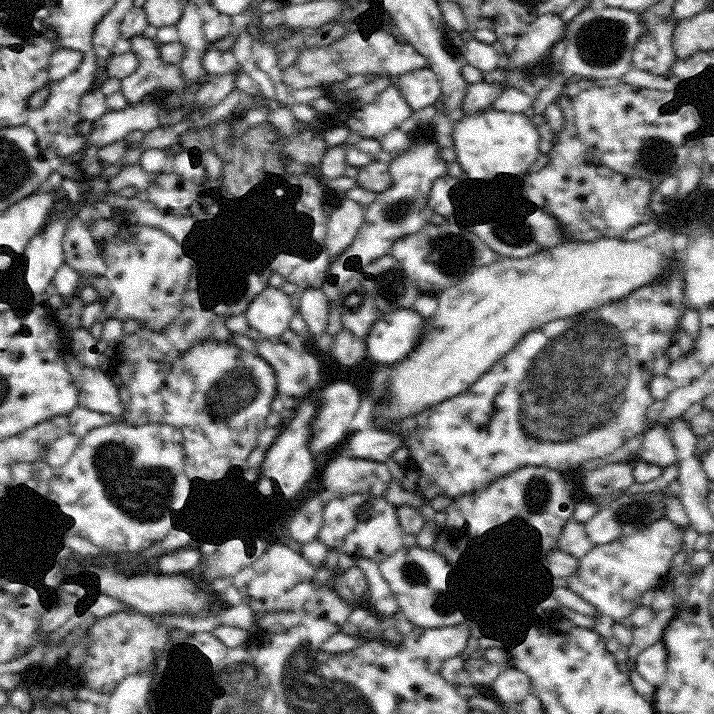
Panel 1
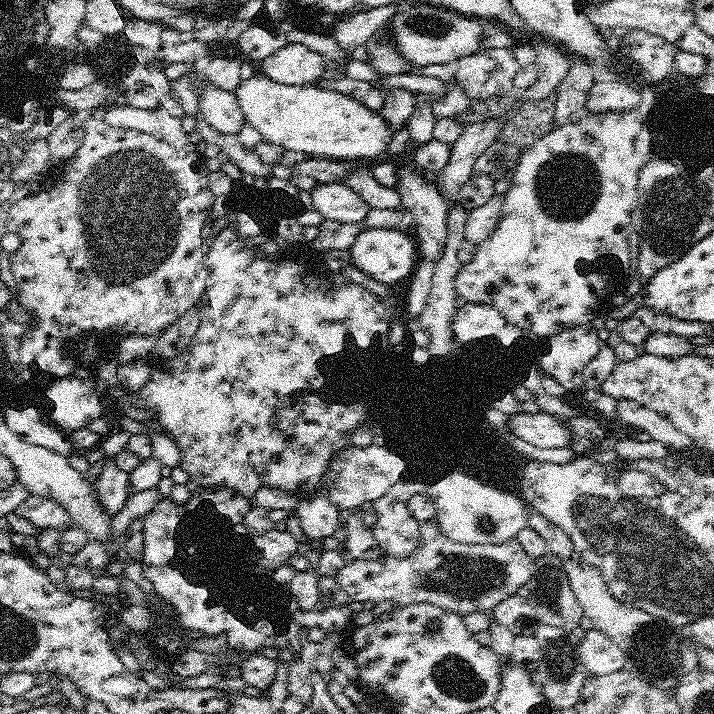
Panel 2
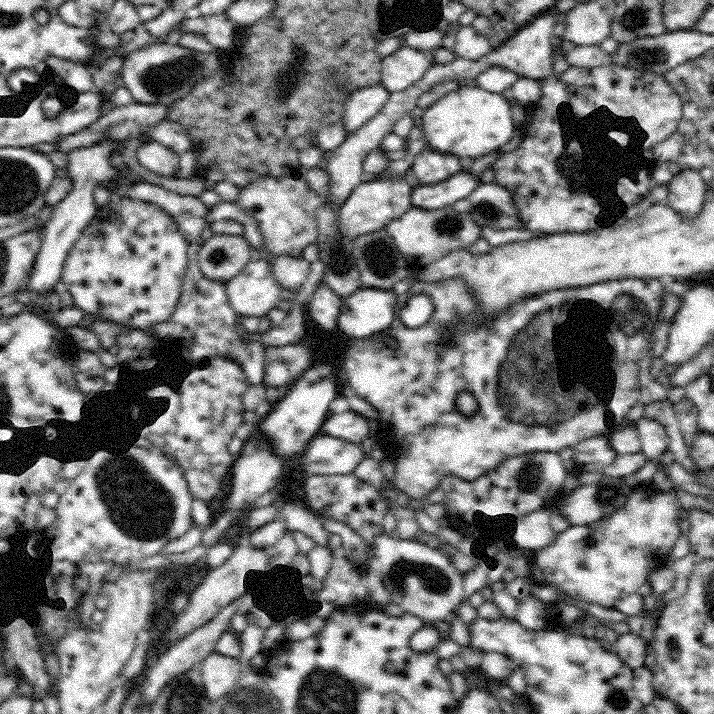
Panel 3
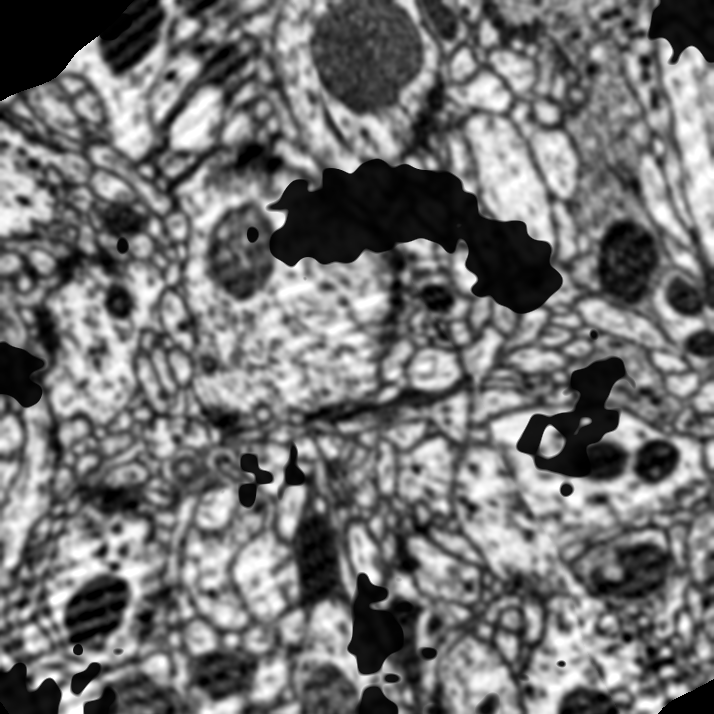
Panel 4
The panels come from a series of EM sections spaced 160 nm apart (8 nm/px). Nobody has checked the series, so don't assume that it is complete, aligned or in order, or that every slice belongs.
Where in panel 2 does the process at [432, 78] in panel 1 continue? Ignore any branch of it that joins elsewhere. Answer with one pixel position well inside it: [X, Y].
[298, 65]

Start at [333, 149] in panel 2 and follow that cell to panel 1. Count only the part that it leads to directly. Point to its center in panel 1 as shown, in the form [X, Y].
[490, 146]

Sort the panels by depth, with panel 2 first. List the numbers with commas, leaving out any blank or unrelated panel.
2, 4, 3, 1

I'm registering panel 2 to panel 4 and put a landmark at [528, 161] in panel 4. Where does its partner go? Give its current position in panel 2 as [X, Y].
[271, 85]

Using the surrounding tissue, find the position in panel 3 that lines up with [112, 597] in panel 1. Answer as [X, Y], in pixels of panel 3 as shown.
[123, 617]

